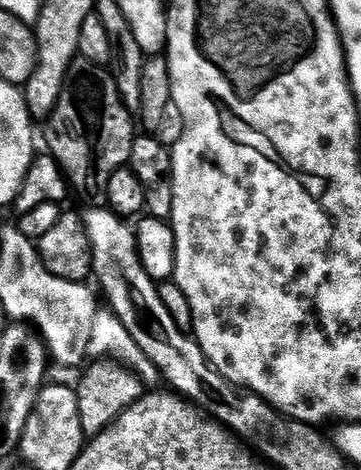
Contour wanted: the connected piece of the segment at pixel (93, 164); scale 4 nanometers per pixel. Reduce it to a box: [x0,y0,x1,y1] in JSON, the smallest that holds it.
[45,56,135,207]

